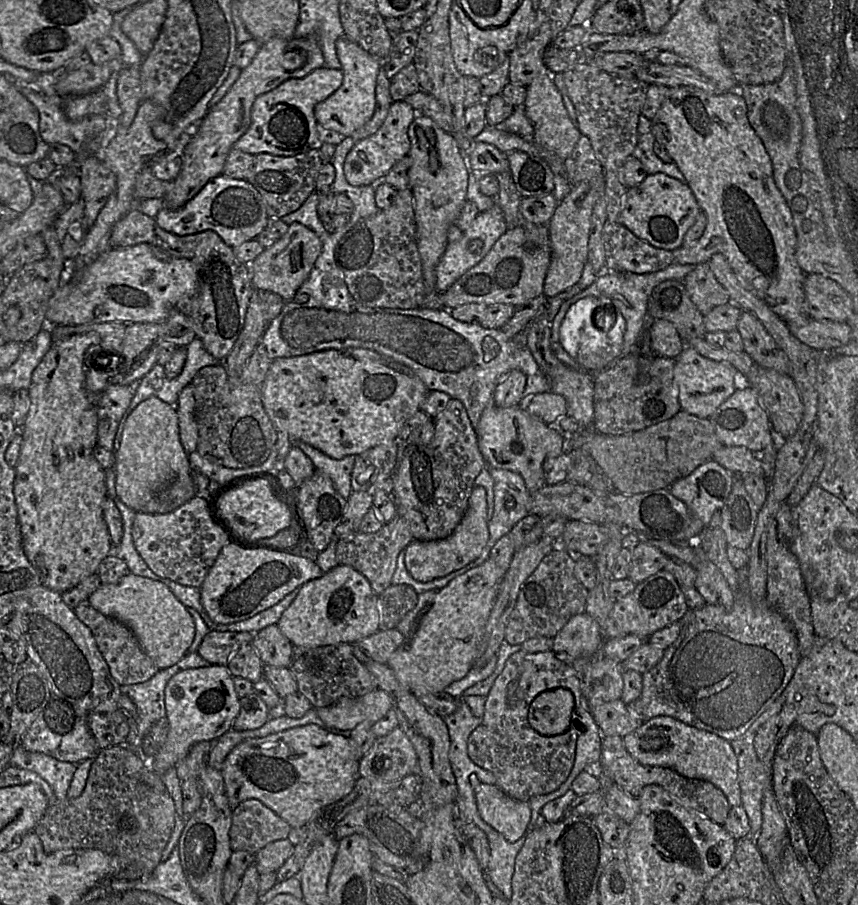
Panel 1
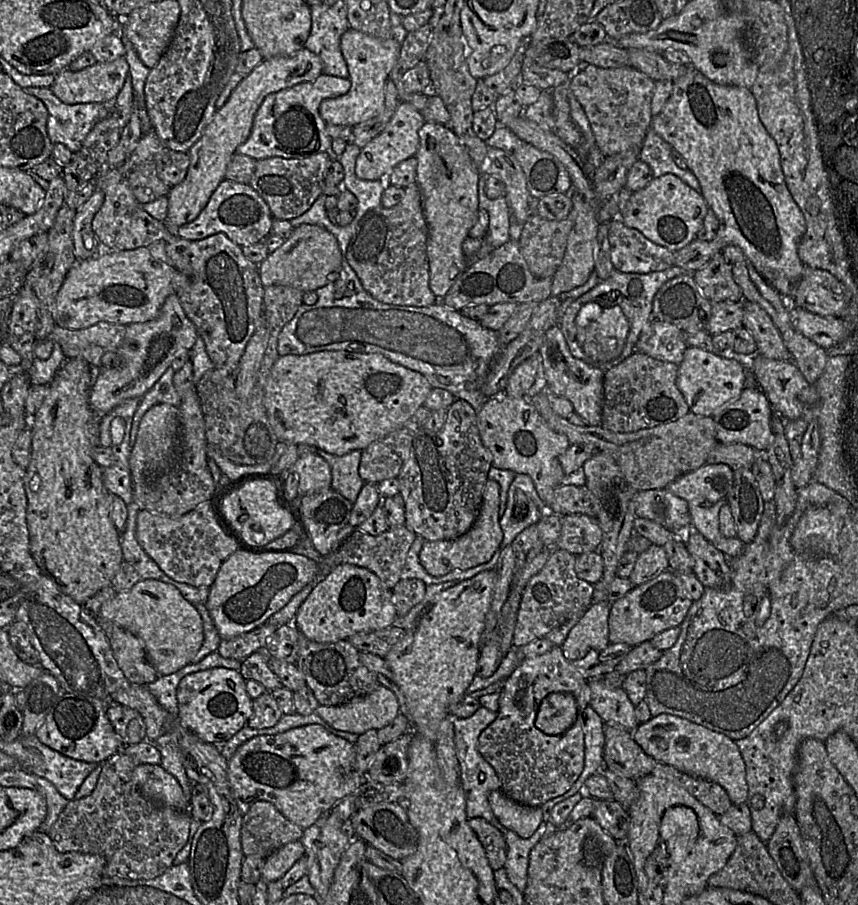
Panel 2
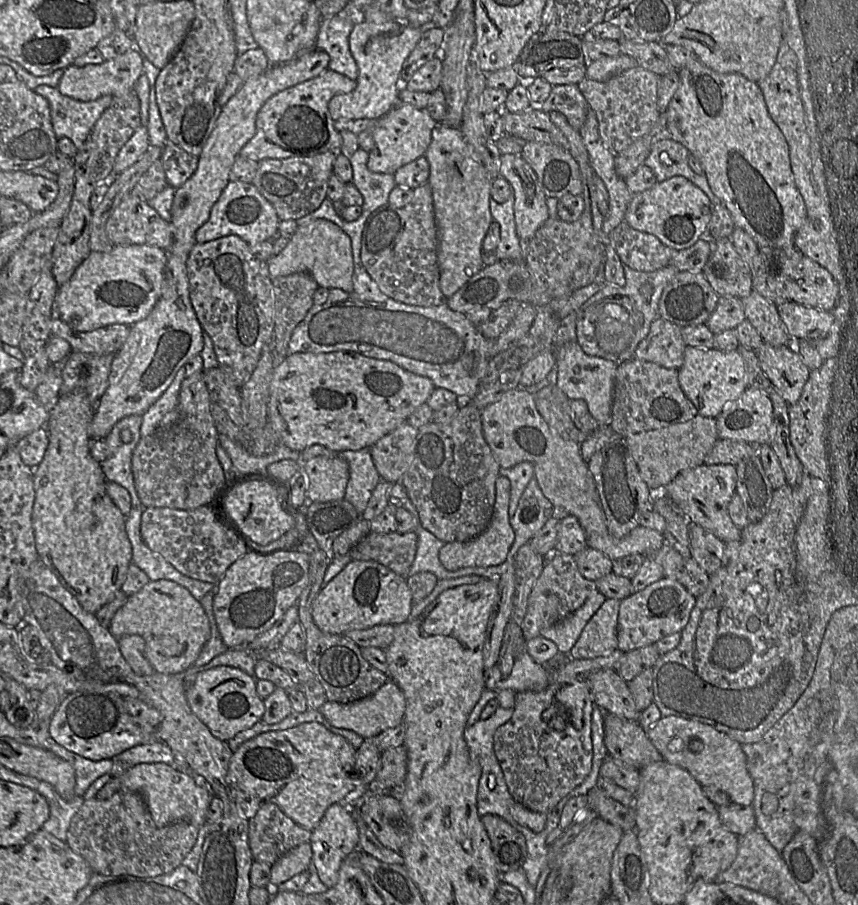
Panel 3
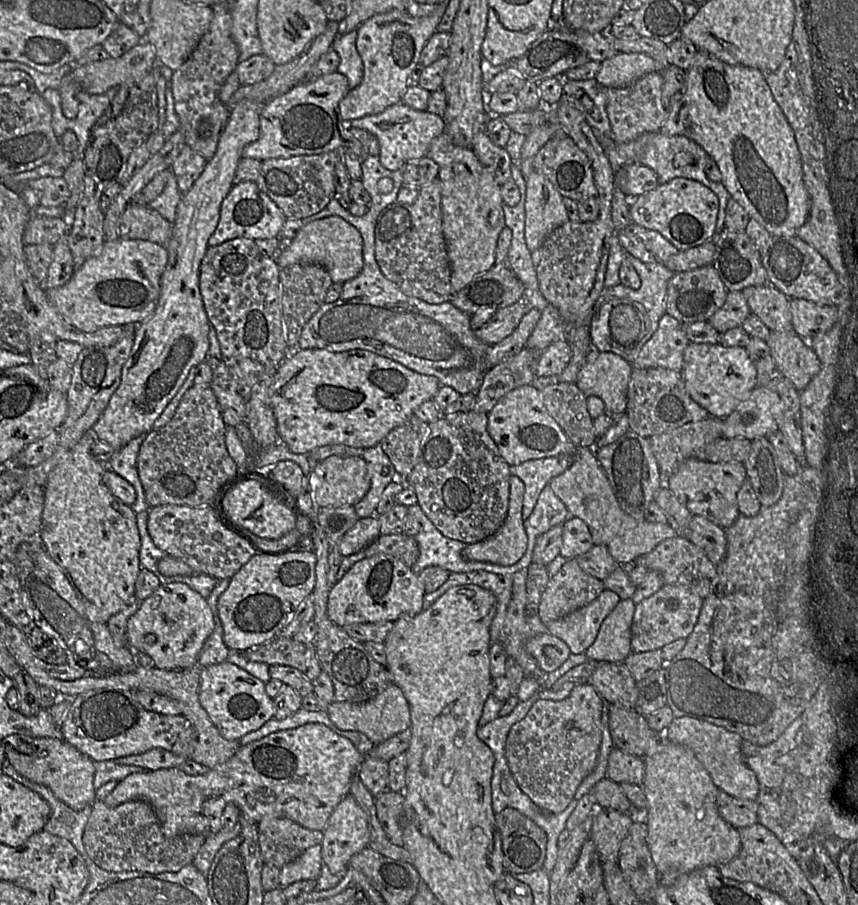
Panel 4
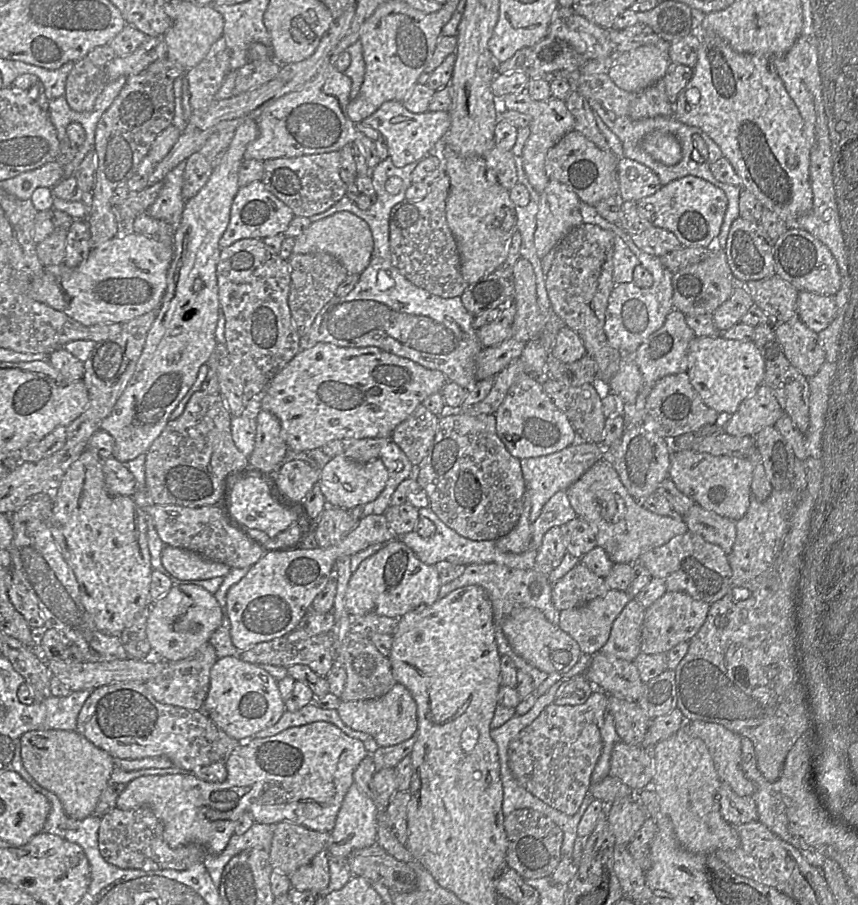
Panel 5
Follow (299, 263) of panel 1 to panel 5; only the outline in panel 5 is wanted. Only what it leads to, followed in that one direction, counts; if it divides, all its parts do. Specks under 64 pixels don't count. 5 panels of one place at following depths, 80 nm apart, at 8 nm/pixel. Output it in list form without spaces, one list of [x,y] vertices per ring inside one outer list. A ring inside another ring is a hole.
[[[343,211],[312,222],[300,236],[295,238],[292,254],[328,253],[340,261],[349,275],[359,275],[370,263],[373,246],[369,225],[355,214]]]

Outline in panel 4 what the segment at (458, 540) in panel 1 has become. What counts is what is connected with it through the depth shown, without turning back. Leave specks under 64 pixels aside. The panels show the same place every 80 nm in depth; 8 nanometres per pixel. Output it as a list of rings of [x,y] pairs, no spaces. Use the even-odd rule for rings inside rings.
[[[511,475],[509,490],[509,506],[502,526],[493,535],[466,545],[462,551],[464,559],[512,565],[524,555],[527,548],[527,535],[522,516],[524,484],[518,477]]]

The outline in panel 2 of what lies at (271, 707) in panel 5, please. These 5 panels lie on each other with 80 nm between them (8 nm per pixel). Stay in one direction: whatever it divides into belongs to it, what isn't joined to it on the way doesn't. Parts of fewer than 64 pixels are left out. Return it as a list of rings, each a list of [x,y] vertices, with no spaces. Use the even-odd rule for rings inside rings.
[[[215,667],[186,675],[181,679],[176,692],[176,717],[179,723],[205,742],[224,743],[247,725],[253,713],[253,699],[247,694],[245,683],[246,680],[239,671],[223,667]]]

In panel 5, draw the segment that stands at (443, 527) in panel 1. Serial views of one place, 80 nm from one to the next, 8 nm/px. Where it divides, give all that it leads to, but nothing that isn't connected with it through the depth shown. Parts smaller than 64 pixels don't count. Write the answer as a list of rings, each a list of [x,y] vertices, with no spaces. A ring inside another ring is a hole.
[[[451,409],[439,416],[437,431],[428,455],[421,466],[413,466],[410,478],[415,479],[429,498],[429,508],[449,528],[474,541],[497,540],[517,524],[524,503],[526,483],[520,459],[513,457],[496,432],[494,415],[469,415],[462,409]]]

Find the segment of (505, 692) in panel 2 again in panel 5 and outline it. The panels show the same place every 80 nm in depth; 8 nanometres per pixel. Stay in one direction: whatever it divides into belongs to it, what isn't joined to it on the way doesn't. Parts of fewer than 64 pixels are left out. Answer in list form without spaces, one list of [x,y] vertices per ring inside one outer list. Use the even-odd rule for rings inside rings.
[[[595,688],[581,705],[548,705],[509,744],[509,767],[517,782],[535,797],[565,813],[575,814],[590,792],[591,775],[602,750],[607,695]]]

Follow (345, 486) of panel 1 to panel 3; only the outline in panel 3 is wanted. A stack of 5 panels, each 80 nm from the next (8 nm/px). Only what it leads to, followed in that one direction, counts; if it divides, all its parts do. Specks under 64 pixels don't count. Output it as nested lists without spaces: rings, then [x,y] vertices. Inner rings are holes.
[[[370,448],[343,451],[333,454],[332,457],[348,462],[350,476],[344,499],[353,505],[360,516],[365,511],[374,488],[381,481]]]

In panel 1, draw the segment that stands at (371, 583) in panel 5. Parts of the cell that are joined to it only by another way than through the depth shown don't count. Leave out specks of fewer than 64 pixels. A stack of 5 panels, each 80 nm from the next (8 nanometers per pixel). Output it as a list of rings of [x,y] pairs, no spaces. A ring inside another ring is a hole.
[[[339,564],[323,572],[320,578],[304,583],[276,625],[294,647],[354,644],[379,631],[377,602],[378,595],[372,590],[367,578],[354,568]]]

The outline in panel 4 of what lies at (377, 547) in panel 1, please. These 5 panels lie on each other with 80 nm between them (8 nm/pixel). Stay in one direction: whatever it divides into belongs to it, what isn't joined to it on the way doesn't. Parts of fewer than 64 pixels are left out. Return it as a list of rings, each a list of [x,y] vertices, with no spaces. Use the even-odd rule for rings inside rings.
[[[401,534],[380,535],[364,548],[365,558],[387,554],[402,561],[411,568],[419,555],[419,548],[413,536]]]

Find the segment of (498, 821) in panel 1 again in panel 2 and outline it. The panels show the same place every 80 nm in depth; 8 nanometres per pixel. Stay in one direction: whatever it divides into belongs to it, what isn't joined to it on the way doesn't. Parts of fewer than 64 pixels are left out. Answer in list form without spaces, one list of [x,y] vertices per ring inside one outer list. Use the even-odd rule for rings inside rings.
[[[501,790],[491,791],[488,800],[499,823],[519,837],[529,838],[544,821],[540,807],[517,803]]]

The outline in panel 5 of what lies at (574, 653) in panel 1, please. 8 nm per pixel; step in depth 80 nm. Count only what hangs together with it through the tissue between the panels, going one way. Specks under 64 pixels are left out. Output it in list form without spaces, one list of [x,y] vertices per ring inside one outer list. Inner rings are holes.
[[[631,598],[613,622],[610,636],[600,653],[633,661],[641,653],[644,613],[645,608]]]

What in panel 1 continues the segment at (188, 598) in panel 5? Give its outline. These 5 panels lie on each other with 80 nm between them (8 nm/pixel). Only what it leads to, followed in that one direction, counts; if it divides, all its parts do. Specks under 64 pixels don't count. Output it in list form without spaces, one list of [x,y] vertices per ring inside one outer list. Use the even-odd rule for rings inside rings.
[[[130,573],[116,584],[100,585],[87,602],[94,610],[127,626],[158,670],[175,665],[189,653],[195,638],[193,617],[165,584]]]

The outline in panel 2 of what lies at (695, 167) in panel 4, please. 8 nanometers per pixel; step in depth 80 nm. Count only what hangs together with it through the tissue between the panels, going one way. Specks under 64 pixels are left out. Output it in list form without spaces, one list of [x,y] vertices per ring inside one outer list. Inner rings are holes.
[[[650,128],[640,145],[639,160],[642,160],[651,168],[654,177],[673,174],[688,186],[700,192],[697,177],[687,168],[679,167],[675,163],[675,155],[678,154],[673,147]]]

